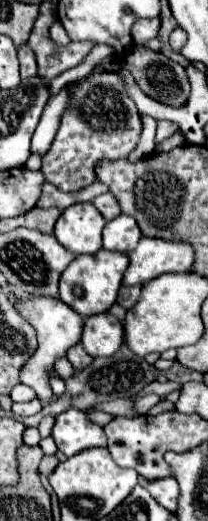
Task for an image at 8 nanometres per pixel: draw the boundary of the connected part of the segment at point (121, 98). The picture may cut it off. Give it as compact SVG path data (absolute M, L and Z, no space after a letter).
M93 72L87 78L75 82L69 88L69 106L65 108L63 116L61 116L61 124L59 130L55 134L55 140L49 148L49 152L43 156L43 176L45 182L57 186L61 192L75 192L81 190L89 184L93 184L95 174L93 174L93 164L97 160L119 160L125 158L139 142L141 136L141 114L135 106L135 102L129 98L127 90L125 90L125 82L123 76L117 72Z

